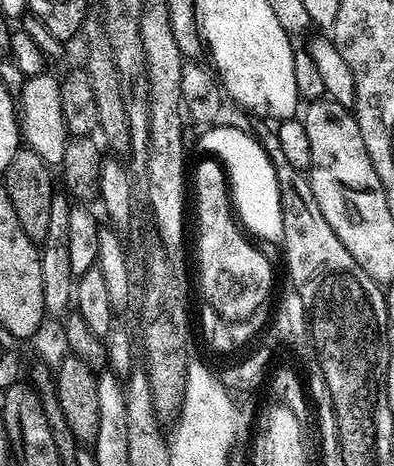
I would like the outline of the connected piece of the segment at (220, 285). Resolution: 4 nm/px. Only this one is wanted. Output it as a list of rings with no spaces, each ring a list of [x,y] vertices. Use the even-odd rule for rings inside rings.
[[[208,161],[212,162],[202,162],[195,170],[194,167],[192,170],[192,202],[193,205],[194,202],[198,205],[198,282],[202,285],[203,296],[206,297],[204,298],[205,305],[211,306],[216,313],[228,320],[240,321],[251,317],[252,312],[271,296],[270,285],[276,282],[276,270],[236,221],[230,187],[222,162]]]

